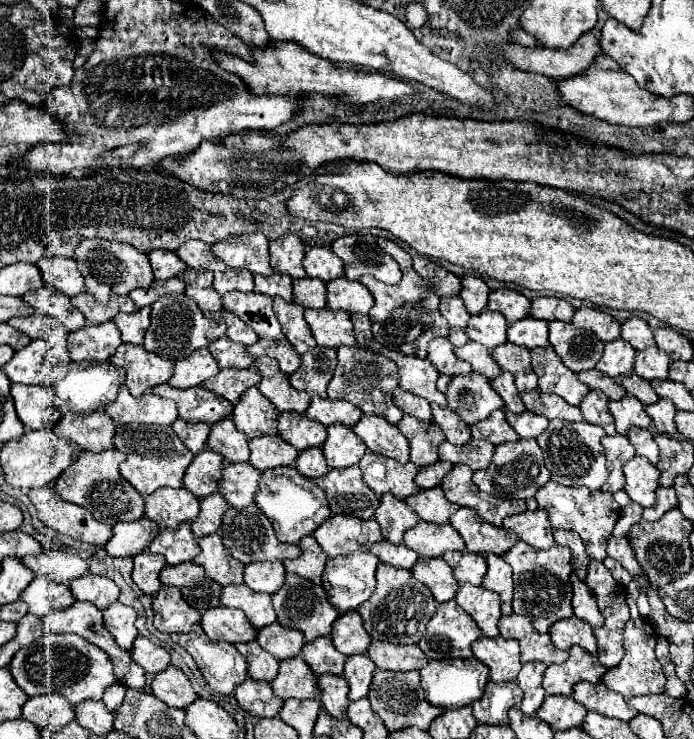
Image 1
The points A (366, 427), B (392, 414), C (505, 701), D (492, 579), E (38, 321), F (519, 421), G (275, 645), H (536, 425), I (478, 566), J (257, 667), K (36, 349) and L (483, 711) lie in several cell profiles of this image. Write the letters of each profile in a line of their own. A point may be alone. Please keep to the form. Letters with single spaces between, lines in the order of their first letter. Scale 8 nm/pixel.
A
B
C L
D
E
F H
G
I
J
K

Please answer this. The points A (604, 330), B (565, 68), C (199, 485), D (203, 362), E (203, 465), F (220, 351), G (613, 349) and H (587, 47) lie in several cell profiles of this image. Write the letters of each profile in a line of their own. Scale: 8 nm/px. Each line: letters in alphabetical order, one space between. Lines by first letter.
A
B H
C E
D
F
G

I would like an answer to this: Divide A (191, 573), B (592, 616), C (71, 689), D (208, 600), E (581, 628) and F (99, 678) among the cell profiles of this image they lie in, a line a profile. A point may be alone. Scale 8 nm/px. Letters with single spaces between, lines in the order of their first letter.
A D
B
C F
E

